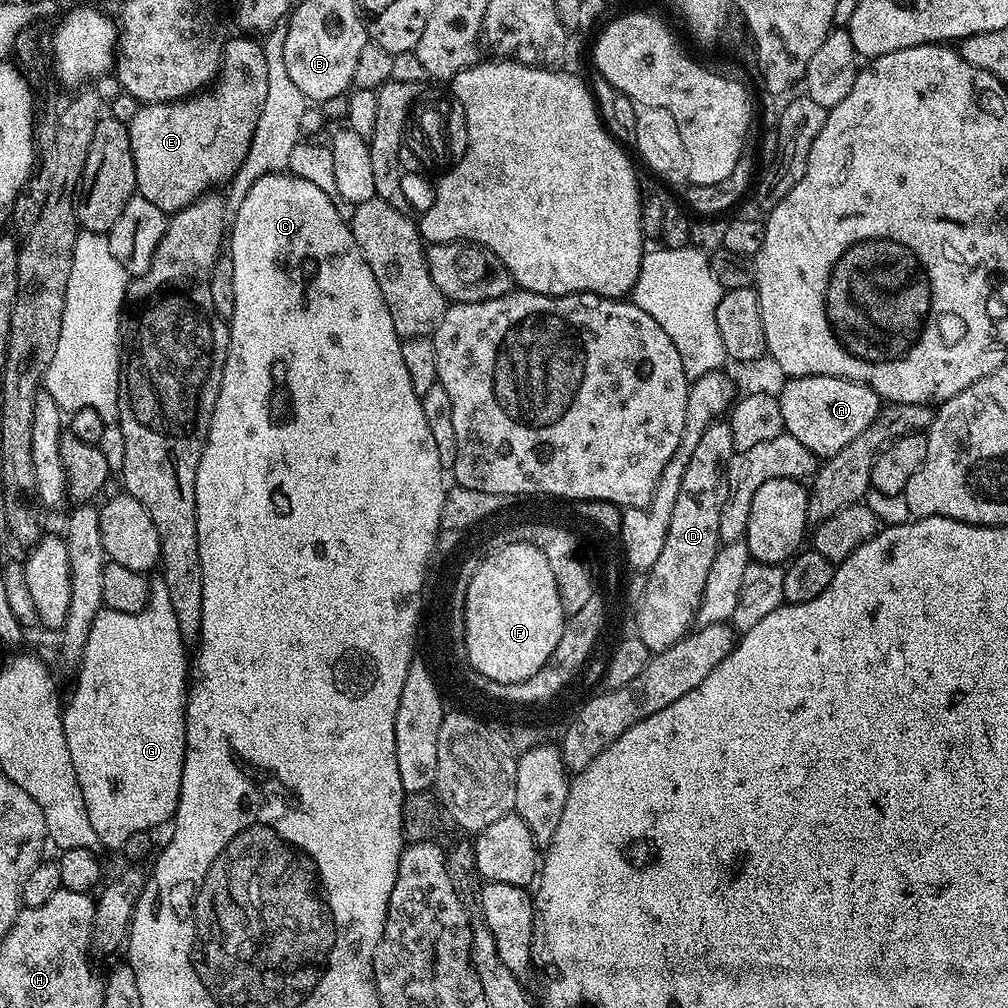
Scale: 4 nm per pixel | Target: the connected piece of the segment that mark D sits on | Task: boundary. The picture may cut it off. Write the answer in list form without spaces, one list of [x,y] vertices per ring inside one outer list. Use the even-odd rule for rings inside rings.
[[[726,422],[706,426],[690,462],[686,474],[682,474],[682,486],[674,501],[674,514],[670,518],[670,530],[666,530],[666,546],[658,554],[658,562],[647,573],[646,594],[641,598],[636,612],[635,635],[655,654],[674,646],[697,623],[697,612],[702,602],[703,590],[709,577],[714,556],[722,547],[718,534],[718,521],[722,519],[722,506],[728,500],[728,474],[726,466],[731,462],[736,447],[734,434]]]

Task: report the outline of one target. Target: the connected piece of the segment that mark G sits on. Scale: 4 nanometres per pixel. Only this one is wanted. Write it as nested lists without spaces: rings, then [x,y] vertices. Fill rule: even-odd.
[[[156,582],[151,585],[152,597],[148,600],[146,607],[140,612],[134,614],[122,614],[118,610],[113,608],[103,607],[100,613],[94,618],[94,622],[90,626],[90,634],[86,638],[86,646],[82,655],[79,657],[78,663],[80,663],[80,673],[76,676],[76,689],[72,692],[72,697],[67,697],[66,707],[63,709],[64,713],[64,733],[66,734],[66,746],[70,750],[70,762],[74,762],[74,774],[78,778],[78,786],[82,790],[82,798],[86,802],[86,814],[90,814],[90,822],[94,826],[94,831],[97,832],[101,845],[106,849],[114,848],[114,850],[120,850],[123,844],[126,842],[130,834],[135,834],[139,831],[152,832],[156,830],[159,824],[167,825],[169,821],[176,815],[176,807],[178,806],[178,798],[180,797],[180,787],[182,786],[182,770],[184,769],[184,706],[188,703],[188,685],[190,683],[190,656],[186,651],[186,645],[182,634],[178,628],[178,618],[174,616],[174,606],[170,606],[170,594],[166,590],[166,586],[162,582]]]

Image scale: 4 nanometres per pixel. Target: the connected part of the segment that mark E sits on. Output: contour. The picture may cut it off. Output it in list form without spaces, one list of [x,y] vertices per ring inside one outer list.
[[[248,34],[237,35],[233,40],[232,37],[225,39],[220,70],[207,90],[186,100],[171,100],[169,104],[141,104],[133,120],[127,123],[130,150],[134,154],[136,191],[166,214],[181,212],[200,196],[219,189],[216,188],[219,184],[227,185],[250,150],[258,114],[262,114],[262,102],[266,102],[266,54],[259,39]]]

